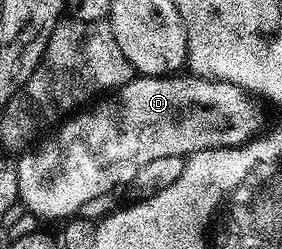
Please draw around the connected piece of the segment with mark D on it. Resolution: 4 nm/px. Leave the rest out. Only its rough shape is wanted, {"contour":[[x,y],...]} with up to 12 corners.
{"contour":[[134,77],[17,158],[21,206],[67,221],[158,157],[242,147],[265,104]]}

